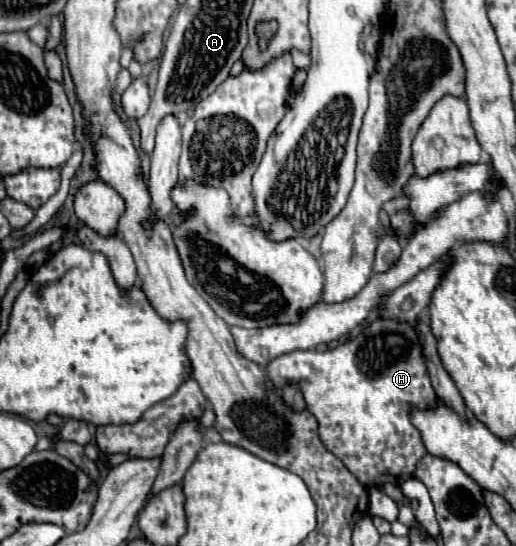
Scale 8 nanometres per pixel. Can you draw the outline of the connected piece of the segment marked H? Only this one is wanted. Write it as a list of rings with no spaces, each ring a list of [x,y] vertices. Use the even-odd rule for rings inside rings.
[[[377,319],[369,325],[367,331],[361,331],[353,341],[341,343],[331,351],[293,351],[273,359],[265,367],[267,379],[281,389],[283,385],[299,385],[303,389],[303,397],[307,409],[315,415],[319,423],[319,437],[327,451],[343,461],[343,465],[365,485],[381,485],[403,481],[413,477],[415,465],[427,453],[421,441],[419,431],[409,421],[409,409],[431,407],[435,403],[435,391],[431,387],[427,367],[421,355],[421,343],[417,339],[415,327],[409,323]]]

